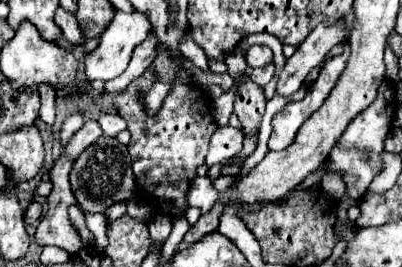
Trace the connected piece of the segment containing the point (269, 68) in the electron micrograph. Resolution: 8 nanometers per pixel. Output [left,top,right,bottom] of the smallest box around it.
[250,63,274,87]

